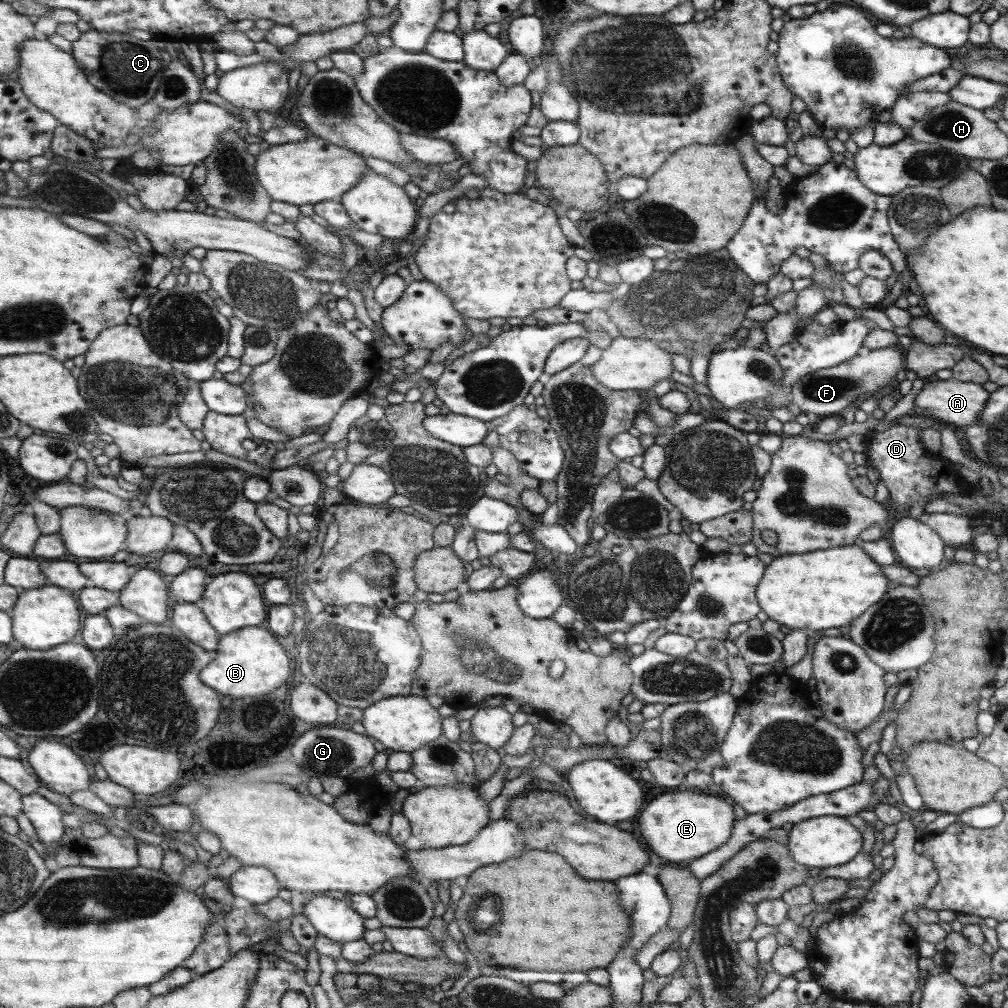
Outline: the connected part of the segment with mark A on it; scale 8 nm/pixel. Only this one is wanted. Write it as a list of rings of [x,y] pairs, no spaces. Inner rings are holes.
[[[951,378],[923,385],[913,398],[916,410],[954,429],[976,421],[989,393],[980,384]]]

